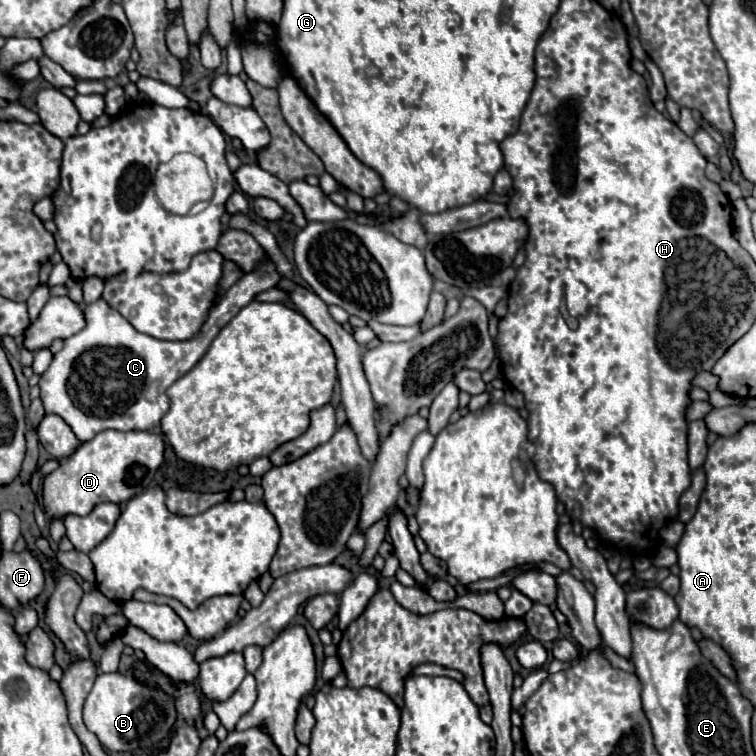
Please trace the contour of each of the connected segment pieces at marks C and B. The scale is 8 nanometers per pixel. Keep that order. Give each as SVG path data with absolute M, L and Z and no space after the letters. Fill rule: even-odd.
M268 256L252 272L244 274L234 286L230 286L226 290L226 294L212 308L208 324L204 324L204 328L202 328L202 334L198 334L190 340L182 340L182 342L158 340L158 338L152 338L148 334L138 332L120 312L116 312L104 300L96 300L94 304L84 306L84 314L88 320L86 328L64 340L62 350L54 354L50 368L40 376L40 382L38 382L40 400L44 404L46 414L60 416L74 430L74 434L78 438L84 438L84 440L86 438L92 440L98 432L102 432L106 428L126 432L126 430L152 430L152 428L160 426L160 418L168 412L166 388L172 382L176 382L180 376L184 376L204 356L206 348L216 338L220 328L224 324L228 324L228 320L232 320L232 316L236 316L236 312L240 312L240 308L250 304L256 298L256 294L270 290L270 288L276 288L278 282L280 282L280 274L276 272L272 258Z
M110 672L100 674L84 702L84 724L94 732L100 744L112 752L140 754L158 748L170 740L170 730L178 718L174 698L162 688L148 686L136 676Z

